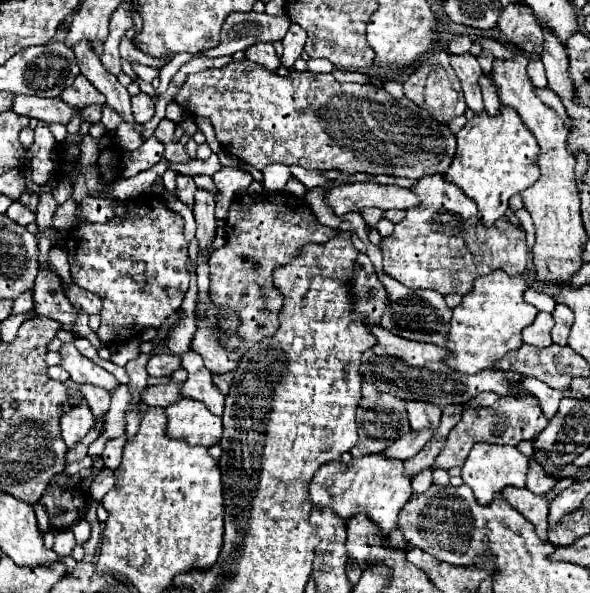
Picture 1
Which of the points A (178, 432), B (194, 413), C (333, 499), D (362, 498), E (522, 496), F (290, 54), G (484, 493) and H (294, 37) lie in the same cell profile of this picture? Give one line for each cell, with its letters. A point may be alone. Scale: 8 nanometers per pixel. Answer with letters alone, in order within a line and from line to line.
A B
C D
E
F H
G

